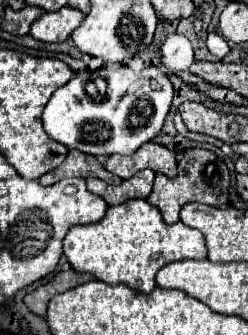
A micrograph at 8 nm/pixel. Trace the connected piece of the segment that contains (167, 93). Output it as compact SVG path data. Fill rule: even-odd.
M155 66L144 69L143 75L136 75L130 68L119 69L100 68L99 76L107 83L107 92L97 90L93 84L95 74L77 74L69 84L61 86L43 110L43 126L45 132L65 144L67 148L81 150L91 156L131 156L139 146L153 140L169 114L173 102L173 86L169 78ZM147 77L143 83L135 85L139 79Z

